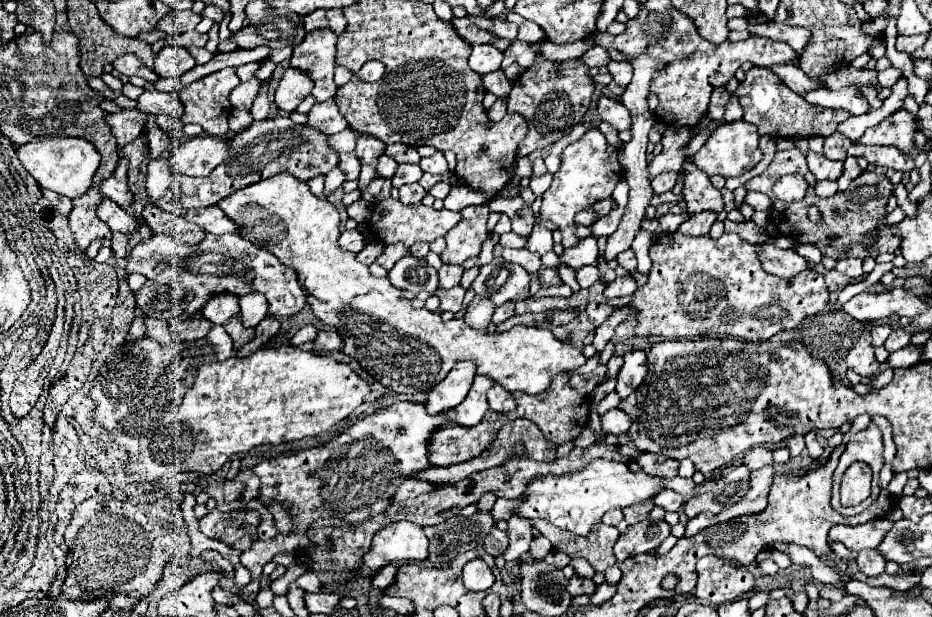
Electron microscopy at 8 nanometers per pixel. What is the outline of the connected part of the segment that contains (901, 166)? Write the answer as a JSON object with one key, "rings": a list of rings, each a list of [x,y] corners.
{"rings":[[[853,143],[849,147],[847,155],[865,157],[869,163],[891,167],[891,169],[897,169],[897,171],[903,171],[903,173],[911,173],[915,169],[915,161],[895,147],[863,147],[863,145]]]}

